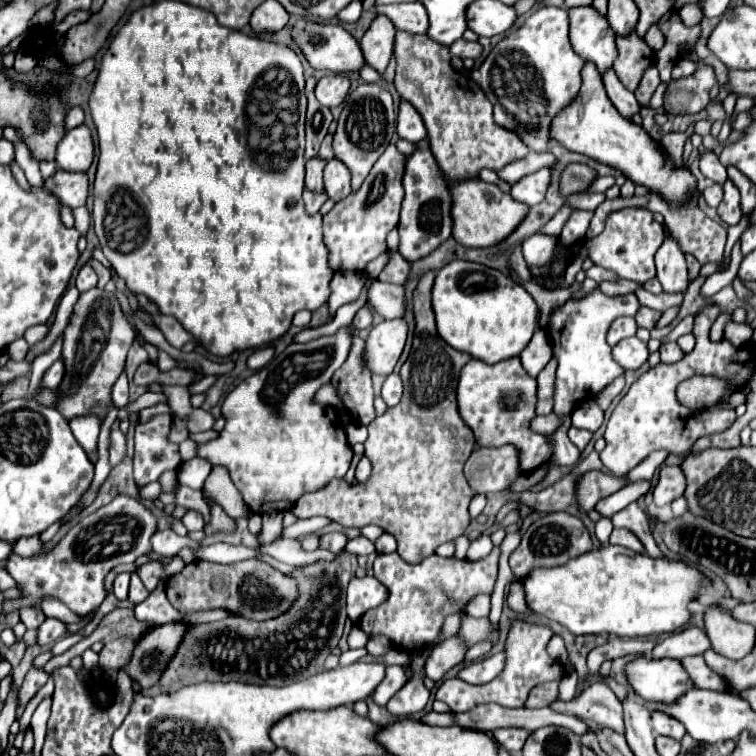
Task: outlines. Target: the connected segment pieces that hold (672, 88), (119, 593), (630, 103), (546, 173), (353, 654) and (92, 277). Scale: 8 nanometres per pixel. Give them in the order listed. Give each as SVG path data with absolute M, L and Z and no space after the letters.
M713 66L697 68L691 78L671 80L665 96L665 110L671 114L695 114L709 102L709 90L717 84Z
M121 572L115 576L115 582L113 582L113 594L119 598L119 600L127 600L127 592L129 592L129 572Z
M607 70L607 72L603 74L603 84L605 84L605 90L607 90L609 100L611 100L613 106L619 110L621 116L625 116L625 118L631 120L635 114L641 112L641 104L637 102L635 94L629 92L629 90L619 82L619 78L615 76L613 70Z
M543 168L539 172L533 172L533 174L521 178L519 182L515 182L511 186L511 196L517 202L535 206L535 204L539 204L539 202L545 200L549 184L551 184L551 170Z
M361 648L361 650L347 650L347 652L343 652L341 658L339 658L339 666L349 666L349 664L357 662L357 660L359 660L361 656L365 656L365 654L367 654L365 648Z
M85 264L79 270L79 276L77 276L77 290L79 292L87 292L87 290L91 290L95 286L97 286L97 274L95 274L95 270L91 266Z

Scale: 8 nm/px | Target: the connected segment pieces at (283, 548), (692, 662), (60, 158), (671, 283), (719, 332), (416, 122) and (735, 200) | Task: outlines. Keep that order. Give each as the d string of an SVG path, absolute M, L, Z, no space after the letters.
M283 540L283 542L277 542L277 544L271 544L271 546L261 546L261 552L269 554L271 558L283 562L283 564L289 564L289 566L295 566L295 564L307 564L311 560L329 560L329 552L327 550L315 550L315 552L303 552L297 544L297 540Z
M689 656L681 660L685 670L689 672L691 680L695 682L697 688L707 688L707 690L719 690L719 692L727 692L727 688L723 688L723 680L719 680L719 676L715 676L715 672L711 672L711 668L707 668L707 662L703 660L703 656Z
M77 126L69 130L57 144L55 162L67 172L87 172L93 162L93 140L87 126Z
M671 236L665 238L663 246L657 250L655 266L657 266L657 278L663 286L663 292L675 294L687 290L689 278L687 278L685 254L681 252L681 248L675 244Z
M723 312L723 314L719 314L719 318L715 320L715 324L713 324L713 328L711 328L711 340L719 340L721 336L723 336L723 332L725 332L725 326L727 326L727 322L731 320L731 316L729 316L729 312Z
M401 100L401 104L399 104L397 134L399 134L399 138L405 138L409 142L419 142L419 140L427 138L427 130L425 130L425 124L423 124L419 112L407 100Z
M727 178L727 184L723 184L723 190L725 190L725 196L723 196L723 202L719 204L717 212L721 216L723 222L727 224L737 224L739 218L741 218L741 210L739 210L739 188L735 188L735 184L731 184L731 180Z

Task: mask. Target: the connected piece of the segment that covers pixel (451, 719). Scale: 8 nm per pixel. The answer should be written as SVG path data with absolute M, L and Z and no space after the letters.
M481 704L481 706L475 706L473 710L467 710L467 712L461 712L461 714L453 714L453 712L427 712L421 716L421 722L423 724L431 724L431 726L461 726L461 728L467 728L467 730L479 730L479 732L491 732L495 728L525 728L525 730L537 730L537 728L543 728L543 726L549 726L549 724L555 724L555 726L565 726L565 728L571 728L575 734L583 736L587 730L591 730L583 720L575 718L575 716L569 716L569 714L559 714L559 712L553 712L551 708L539 708L539 710L531 710L531 708L503 708L499 704Z

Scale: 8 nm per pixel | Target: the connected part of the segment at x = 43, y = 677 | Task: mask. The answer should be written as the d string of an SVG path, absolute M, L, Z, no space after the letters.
M31 668L25 676L25 682L21 686L21 694L19 694L19 700L21 700L21 706L17 708L17 718L23 714L23 708L25 704L31 700L31 696L49 680L49 674L45 672L45 668Z

